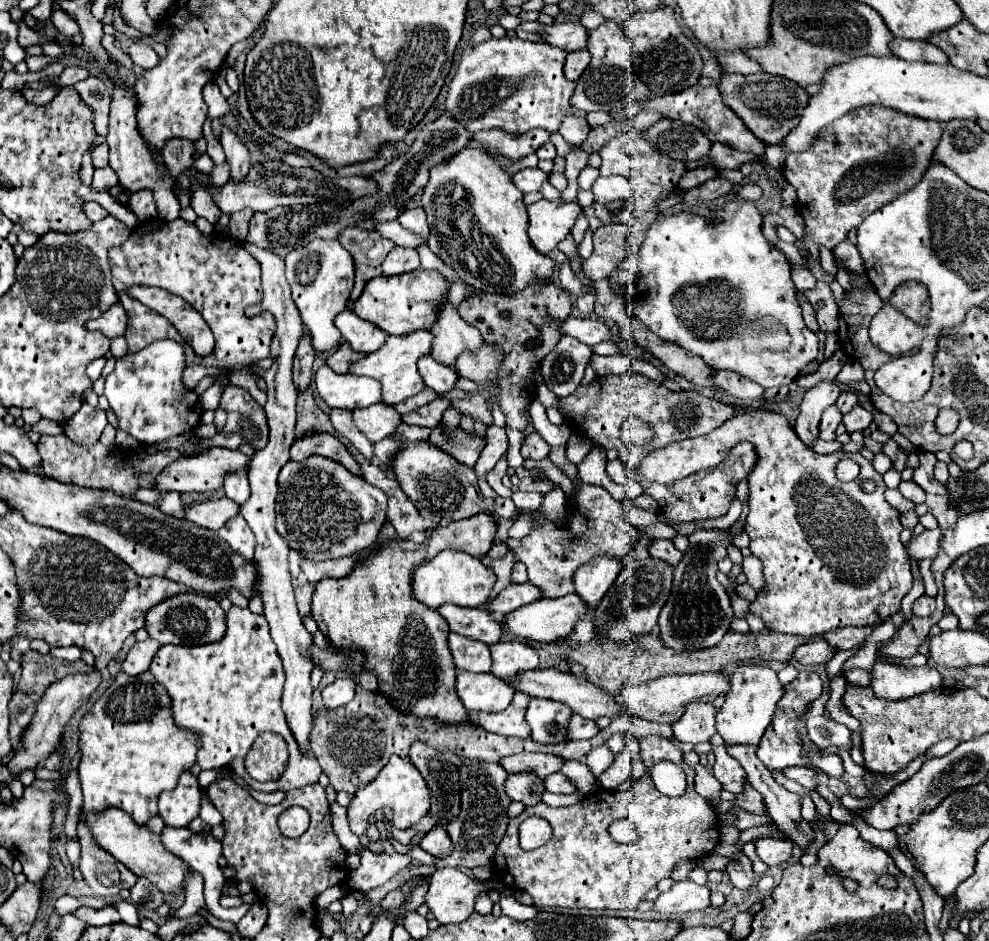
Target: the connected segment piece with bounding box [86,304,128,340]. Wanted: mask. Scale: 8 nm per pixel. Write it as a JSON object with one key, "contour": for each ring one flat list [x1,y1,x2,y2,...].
{"contour":[[114,304,100,318,88,320,86,328,90,331,104,332,104,336,108,340,114,340,114,338,120,338,124,334,126,322,128,322,128,316,126,316,124,308,120,304]]}

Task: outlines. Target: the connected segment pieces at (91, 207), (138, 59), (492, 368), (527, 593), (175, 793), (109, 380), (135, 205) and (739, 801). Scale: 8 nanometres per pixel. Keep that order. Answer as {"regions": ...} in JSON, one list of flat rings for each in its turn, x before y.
{"regions":[[[84,202,84,212,92,222,106,218,106,210,98,202]],[[132,44,128,48,128,56,132,58,132,62,136,66,142,66,146,70,152,68,158,62,158,54,150,46,146,46,146,44]],[[482,344,480,352,466,352,464,356,460,356,460,360,456,362,456,370,460,376,486,386,486,380,496,380,500,356,502,356,500,348]],[[530,582,524,584,510,584,506,590,502,590,492,602,490,602,490,610,496,616,506,616,514,610,518,610,520,606,532,604,536,600,542,598,542,592,538,586,532,586]],[[184,770,178,778,176,788,160,794,158,810,168,826,174,828,188,826,188,822,194,820,200,810,198,778,190,770]],[[172,340,154,342,140,352,116,360,114,372,106,376,104,396,118,418,118,428,126,430,142,444,154,444,190,432,200,422,202,408,198,396,180,382,184,366,184,350]],[[140,190,140,192,132,194,130,200,128,200,128,208,130,208,130,210,136,214,136,218,140,218,142,222,154,218,154,208,156,208,156,204,154,204,152,192,150,192,150,190]],[[750,784,740,796,736,796,736,806,734,808,742,808,742,810,754,812,754,814,764,814,766,812,764,802,760,800,760,794,754,788,750,788]]]}

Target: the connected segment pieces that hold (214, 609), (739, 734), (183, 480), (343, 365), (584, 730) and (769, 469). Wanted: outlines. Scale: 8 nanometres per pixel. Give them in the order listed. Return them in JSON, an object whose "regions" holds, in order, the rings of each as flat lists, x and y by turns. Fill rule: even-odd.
{"regions":[[[184,592,152,606,146,612,146,632,160,644,180,644,180,646,204,646,220,642,226,634,226,614,216,598,202,596,196,592]],[[746,664,738,666,736,672,730,676,730,690,722,708,716,714,716,730,724,738,726,744,752,744,758,746,762,734,772,722,776,712,776,704,784,696,784,688,772,668]],[[210,448,208,452,200,454,200,456,192,456,192,458,184,458,184,460,176,460,174,464,170,464,158,478,156,478,156,490,158,492,212,492,212,490,220,490,224,486,224,478,232,472,240,472,240,470,248,470,250,464,250,456,236,452,236,450,226,450,226,448]],[[342,342,340,348,326,360,326,364,328,364,334,372,338,372,338,374,346,374,346,372,350,370,350,366,352,366,356,360,360,360,360,358,362,358,362,354,354,352,348,342]],[[572,714,566,730,568,730,568,740,582,740,598,734,598,726,594,724,594,720,586,720,580,714]],[[748,408,706,436,678,440,648,452,638,466,638,474,648,482,674,484,694,472,720,464,738,440,752,442,758,455,757,464,748,477,749,512,744,530,750,536,752,554,762,560,766,592,750,604,750,610,762,616,768,628,800,636,824,636,840,626,874,626,896,614,900,610,900,600,912,588,910,560,904,554,900,540,900,512,884,500,886,486,882,482,882,474,878,474,860,452,818,454,796,436,782,414,768,412,764,408],[842,458,850,458,860,464,862,472,854,482,840,482,836,478,836,464],[864,478,876,482,878,488,874,494,860,490,860,482]]]}

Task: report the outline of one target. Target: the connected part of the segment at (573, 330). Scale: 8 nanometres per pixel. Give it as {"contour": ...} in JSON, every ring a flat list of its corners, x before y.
{"contour":[[572,316,570,320,564,320,562,334,570,334,588,346,596,346,612,338,610,328,604,322,590,320,590,318,572,318]]}

